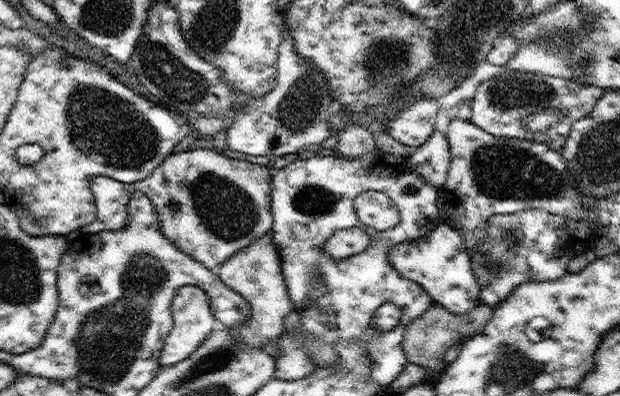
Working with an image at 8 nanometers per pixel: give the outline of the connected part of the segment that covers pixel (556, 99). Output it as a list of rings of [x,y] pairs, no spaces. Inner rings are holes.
[[[503,68],[499,76],[485,80],[476,89],[475,97],[469,102],[472,108],[470,121],[495,137],[517,137],[527,141],[534,139],[539,143],[546,143],[555,151],[561,151],[569,137],[571,126],[595,109],[595,104],[601,99],[604,90],[560,77]],[[551,108],[561,108],[566,113],[553,127],[547,131],[530,131],[526,127],[525,119],[528,120],[529,116]]]

